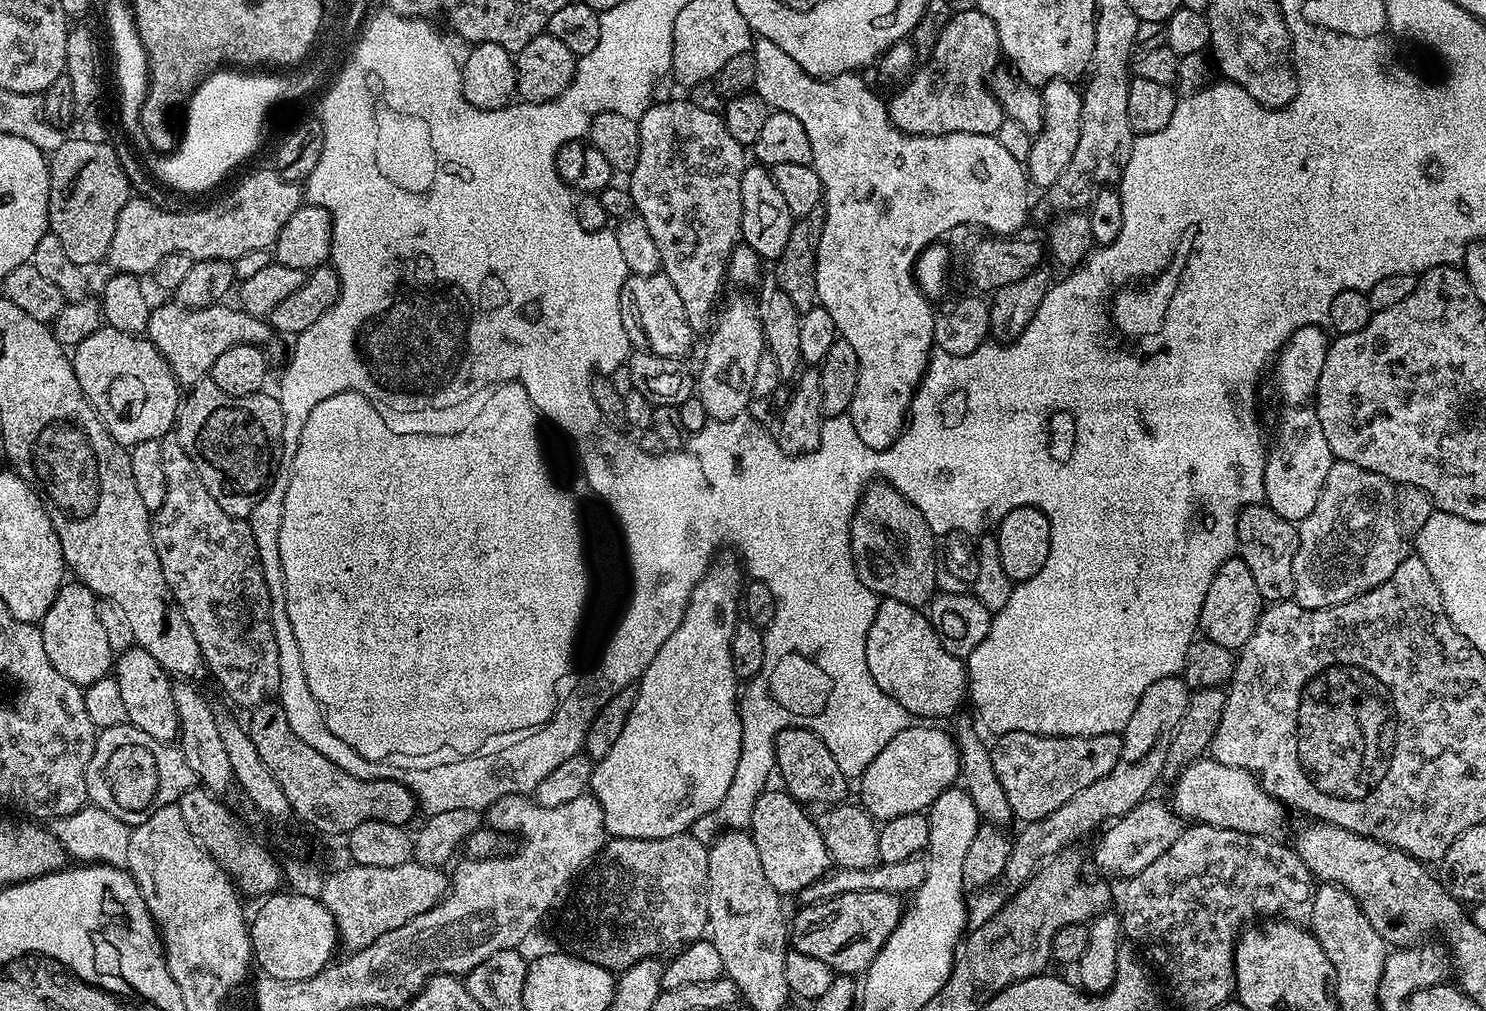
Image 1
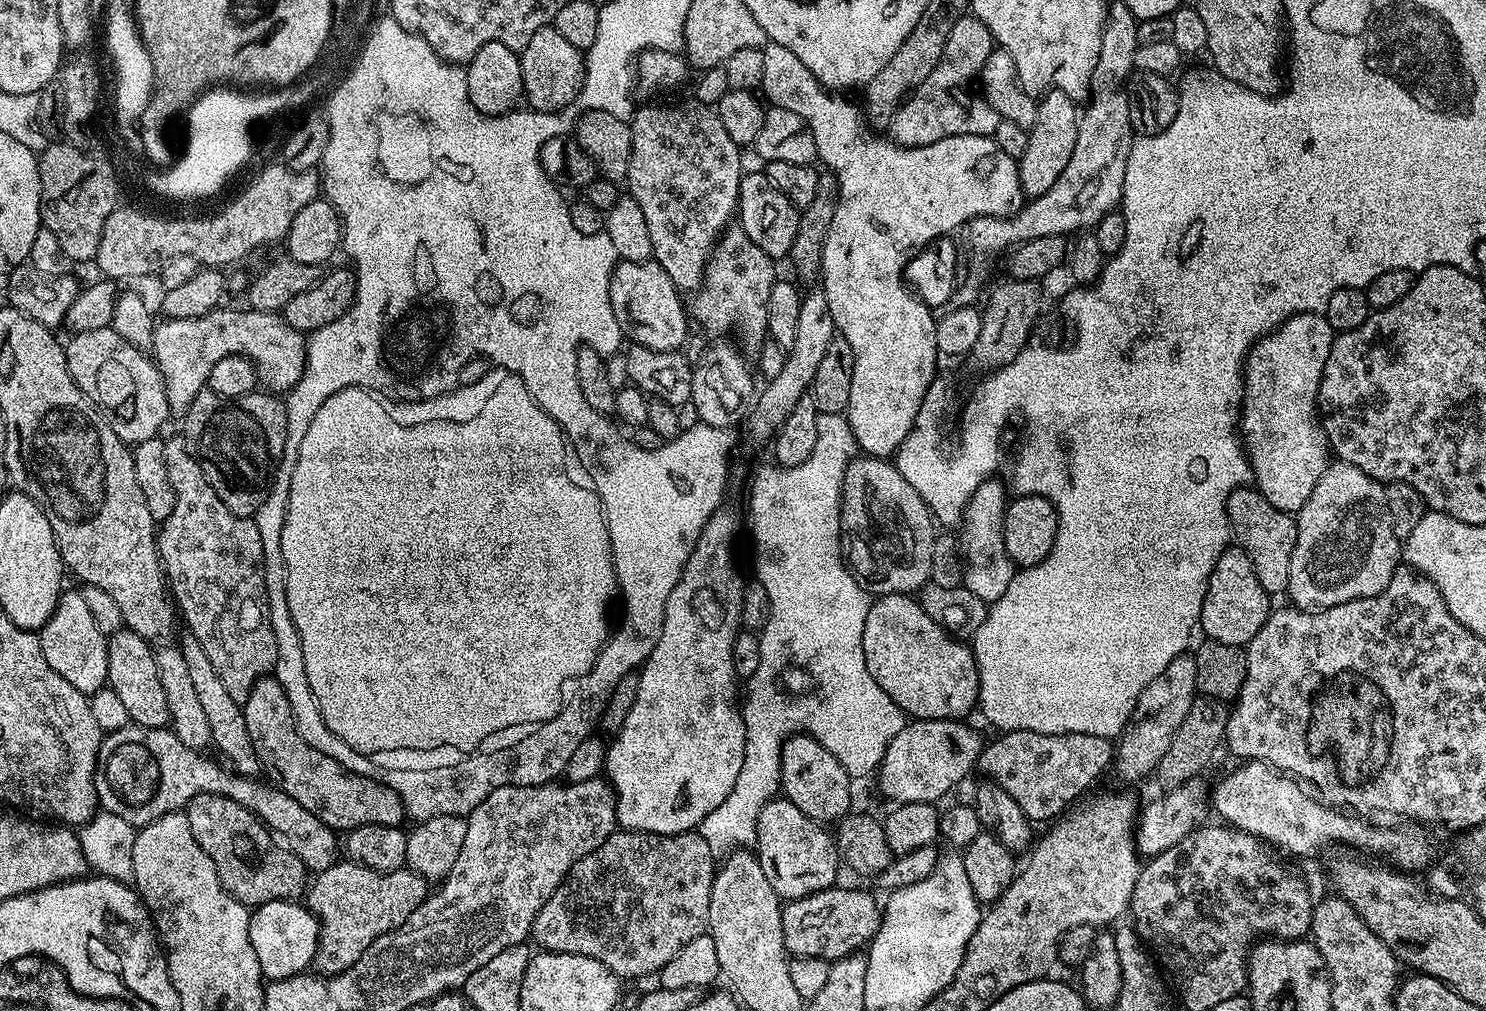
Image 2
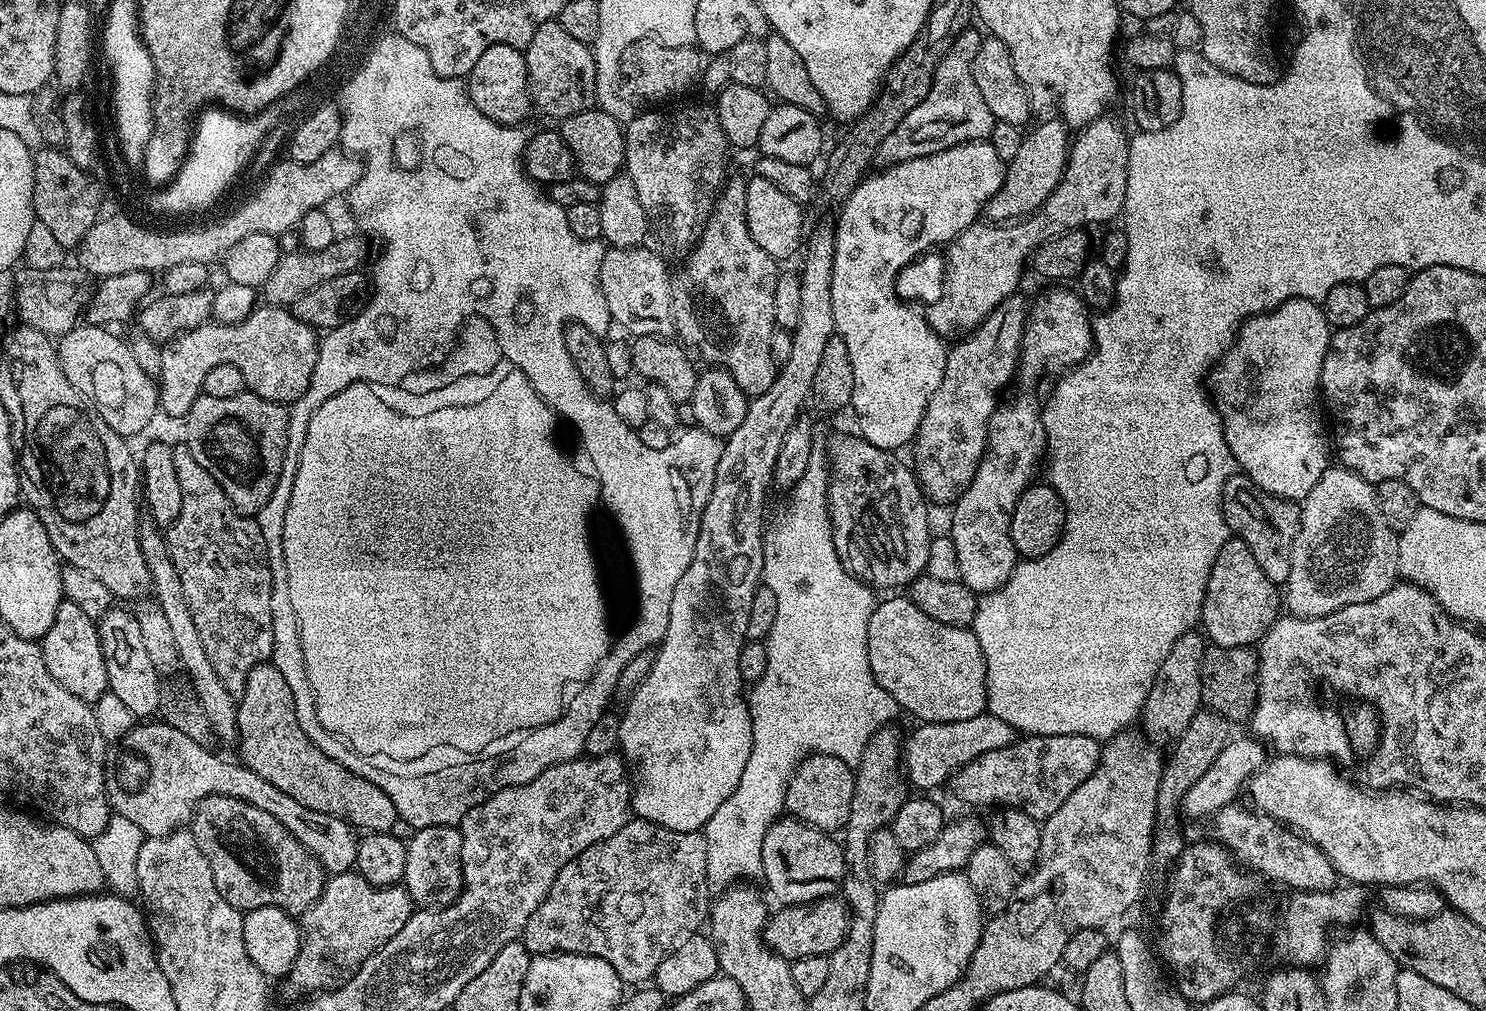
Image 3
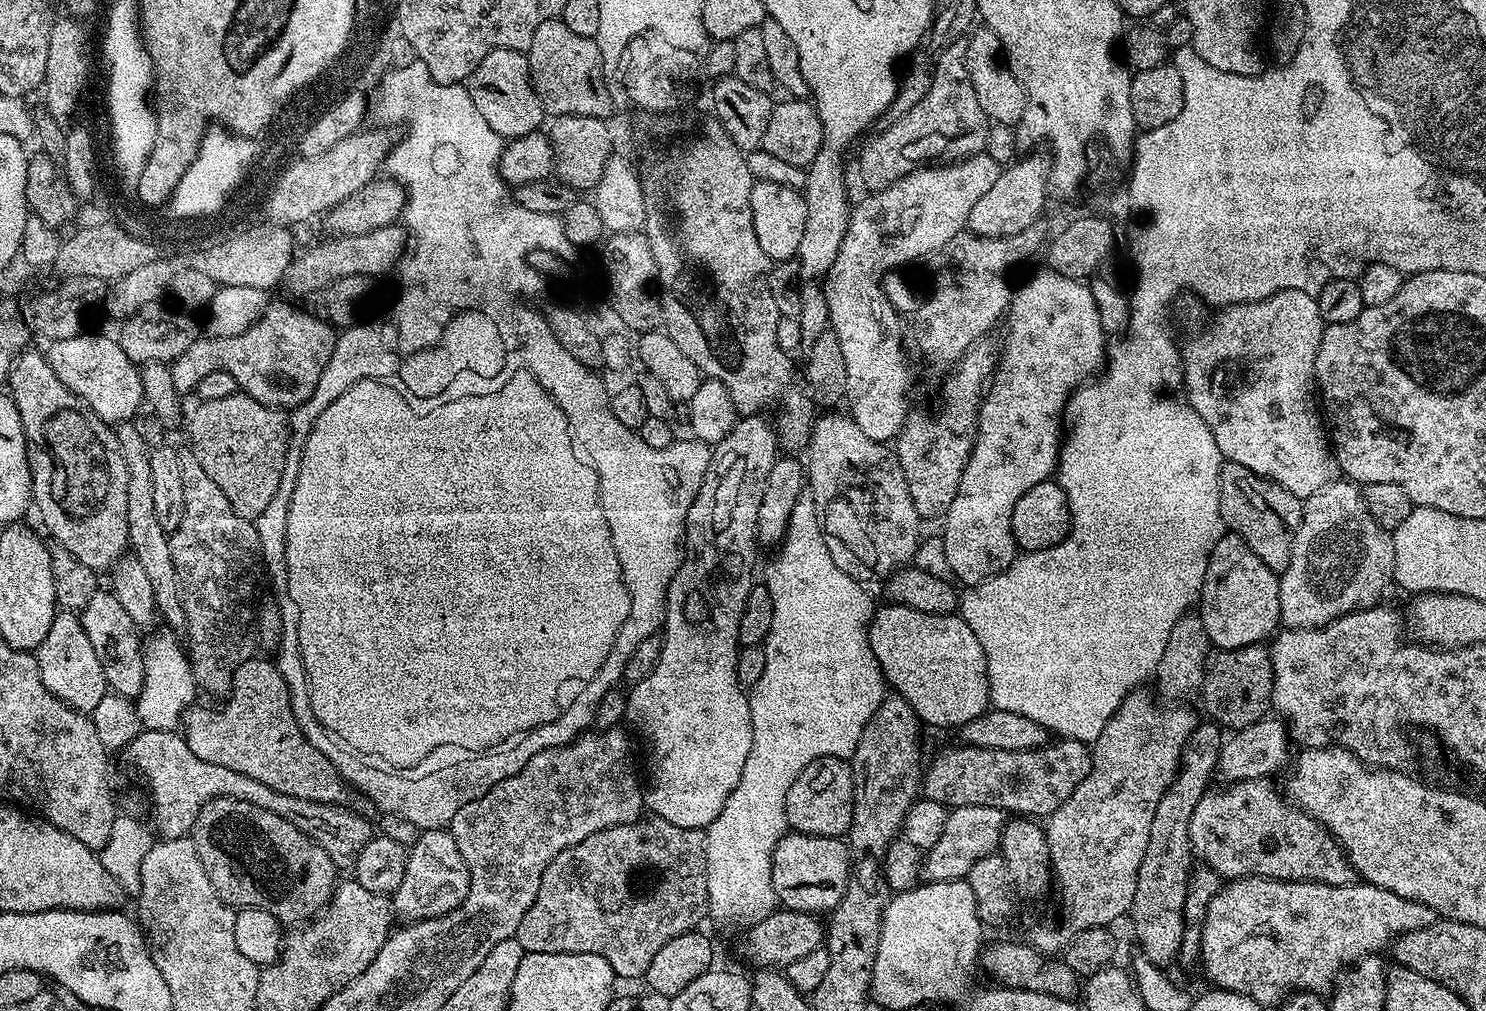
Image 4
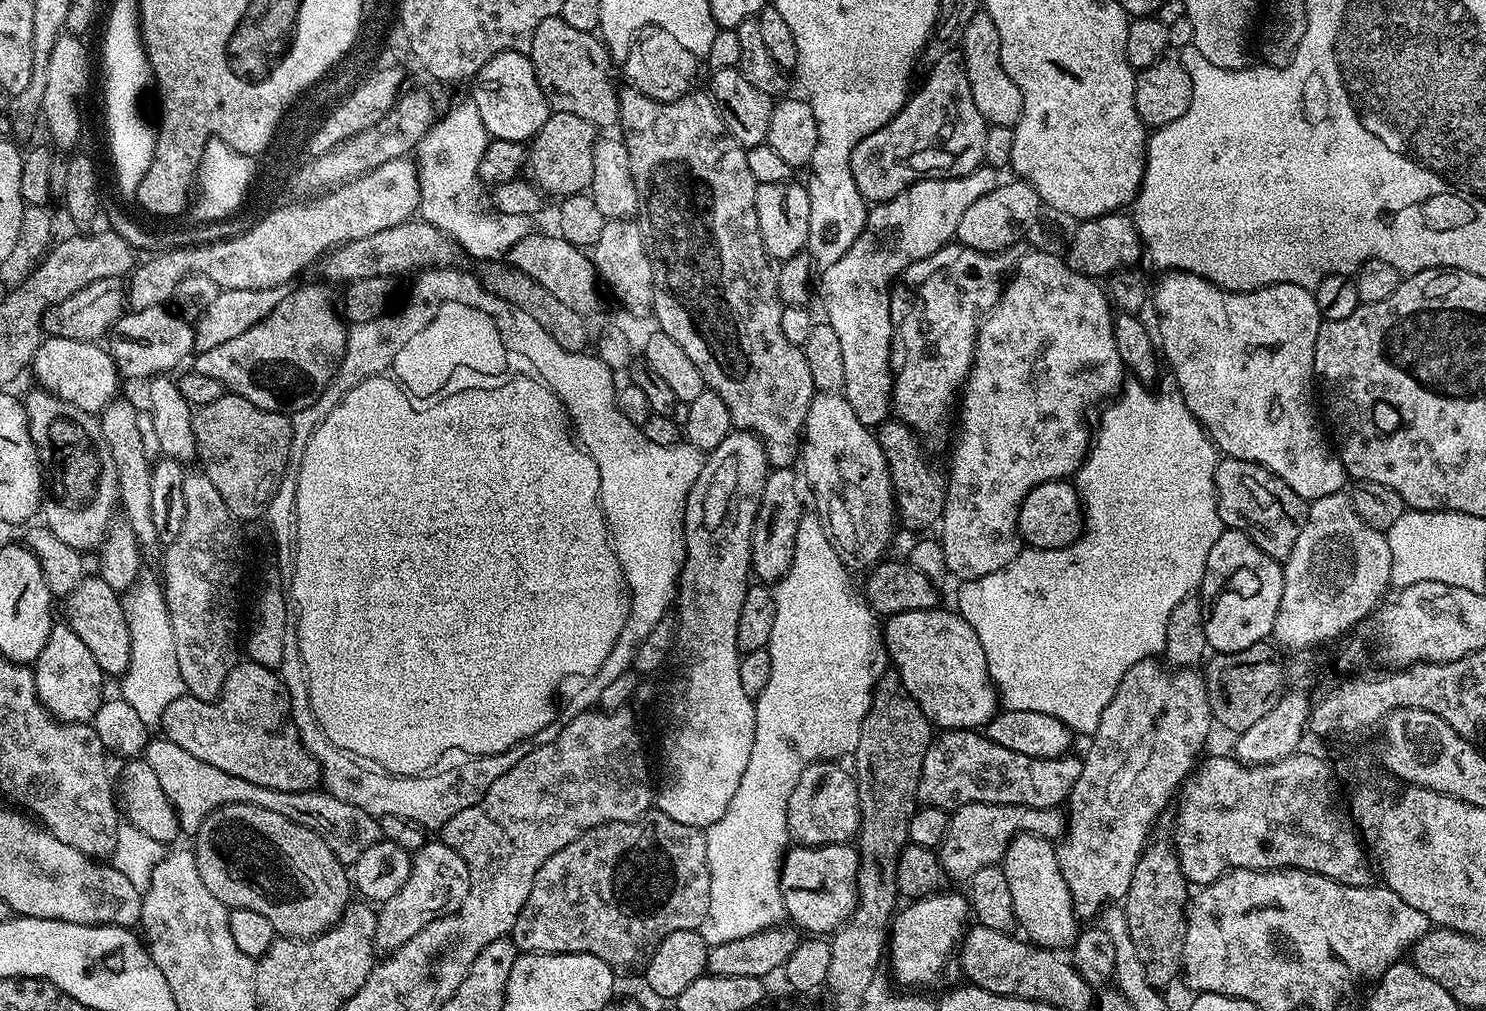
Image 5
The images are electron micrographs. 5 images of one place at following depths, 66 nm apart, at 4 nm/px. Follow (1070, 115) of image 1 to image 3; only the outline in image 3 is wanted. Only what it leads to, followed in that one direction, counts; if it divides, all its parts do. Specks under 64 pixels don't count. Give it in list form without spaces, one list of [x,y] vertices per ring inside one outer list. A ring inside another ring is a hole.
[[[1063,119],[1044,120],[1033,132],[1024,137],[1021,148],[1013,160],[1007,161],[1004,169],[1004,185],[994,198],[990,198],[986,216],[992,222],[1015,222],[1032,215],[1048,200],[1048,196],[1058,186],[1064,168],[1068,164],[1070,129]]]

